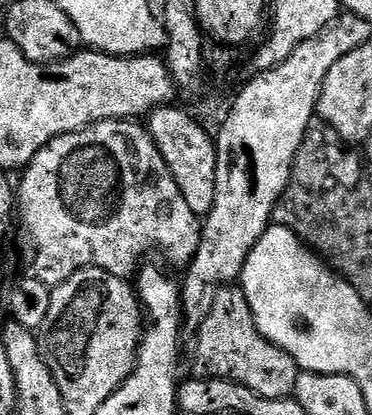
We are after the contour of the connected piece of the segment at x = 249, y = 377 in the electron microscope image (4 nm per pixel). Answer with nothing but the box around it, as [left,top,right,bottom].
[193,285,299,398]

